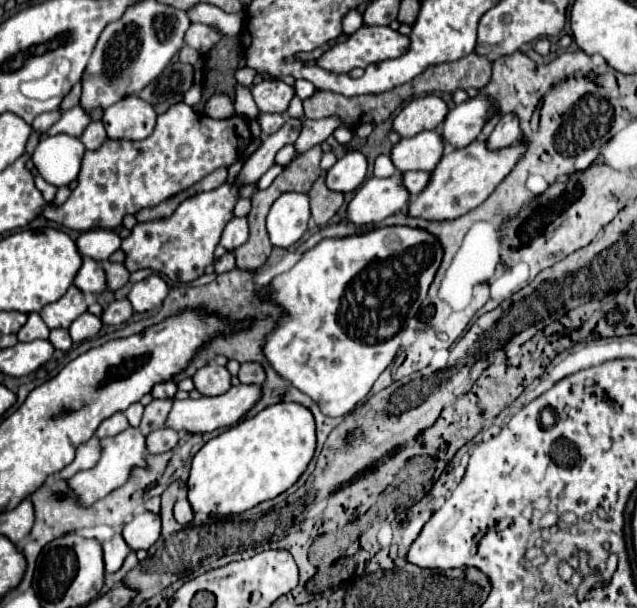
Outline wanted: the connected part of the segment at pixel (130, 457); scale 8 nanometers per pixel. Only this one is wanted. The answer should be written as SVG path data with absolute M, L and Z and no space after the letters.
M128 428L124 430L122 434L118 436L112 436L112 438L102 438L102 458L98 460L98 464L90 470L84 470L84 472L78 472L74 474L68 482L70 486L74 488L74 492L78 494L80 502L84 506L90 506L92 502L96 502L98 498L104 498L108 492L120 488L128 476L130 476L130 470L134 466L146 466L146 446L144 446L144 436L140 434L140 430L136 428Z

